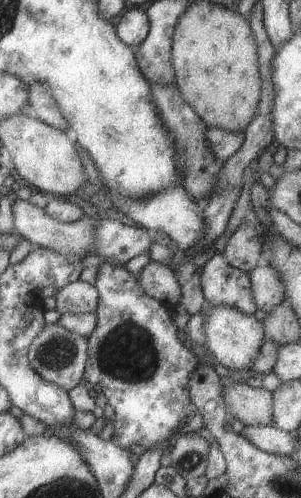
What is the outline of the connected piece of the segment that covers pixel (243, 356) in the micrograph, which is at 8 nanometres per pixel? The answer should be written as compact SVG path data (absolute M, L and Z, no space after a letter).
M206 302L203 306L203 333L206 343L205 349L213 356L217 364L221 364L228 370L249 370L251 363L257 359L257 353L263 344L263 324L252 315L241 313L235 307L225 305L213 305Z

